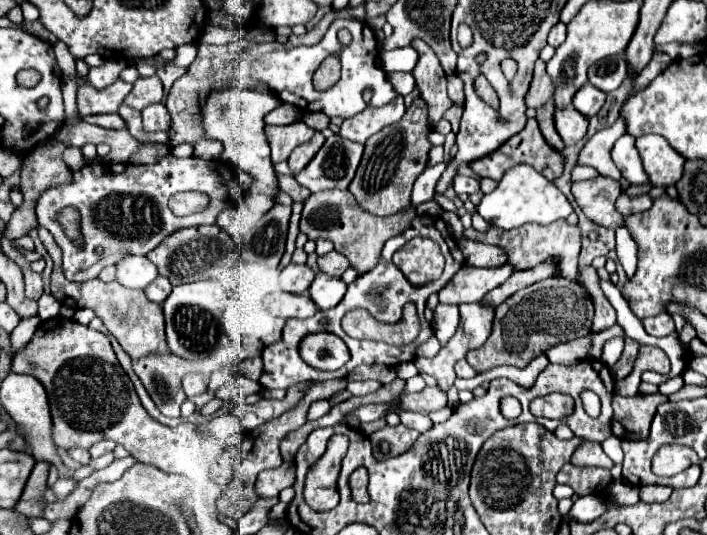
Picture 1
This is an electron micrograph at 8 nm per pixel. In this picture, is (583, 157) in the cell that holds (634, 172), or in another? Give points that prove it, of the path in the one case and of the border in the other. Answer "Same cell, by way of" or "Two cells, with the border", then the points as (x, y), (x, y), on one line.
Two cells, with the border (621, 176), (621, 172), (614, 164), (609, 151), (612, 150), (613, 143), (616, 143), (618, 138), (627, 133)

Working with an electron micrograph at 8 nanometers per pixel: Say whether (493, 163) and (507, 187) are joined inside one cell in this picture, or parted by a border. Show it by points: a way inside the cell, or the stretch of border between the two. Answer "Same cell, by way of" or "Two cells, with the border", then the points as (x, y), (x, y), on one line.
Two cells, with the border (498, 181), (502, 179), (502, 176), (512, 166), (517, 166), (518, 164), (529, 164), (540, 172), (542, 176), (552, 181)

